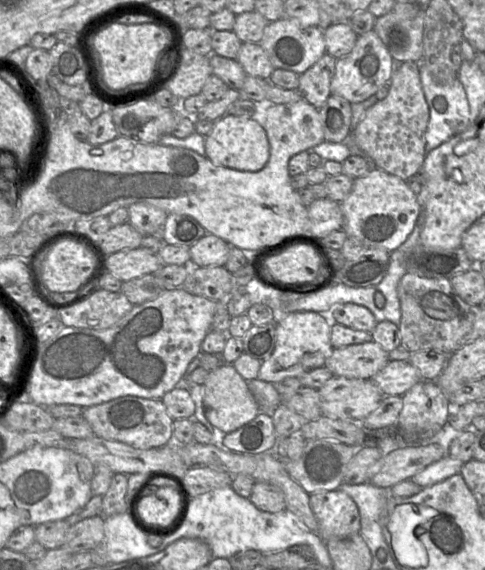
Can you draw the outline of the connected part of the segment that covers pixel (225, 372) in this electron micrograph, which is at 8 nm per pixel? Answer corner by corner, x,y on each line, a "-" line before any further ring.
224,364
209,372
204,385
203,408
210,424
223,433
230,433
253,420
260,407
250,392
247,381
234,369
232,364

